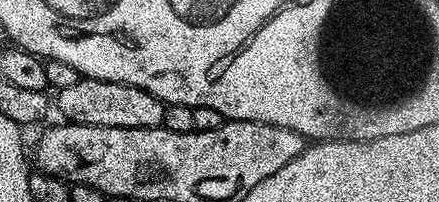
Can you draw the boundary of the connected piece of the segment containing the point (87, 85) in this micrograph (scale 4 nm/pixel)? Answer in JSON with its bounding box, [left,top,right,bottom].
[56,76,167,128]

